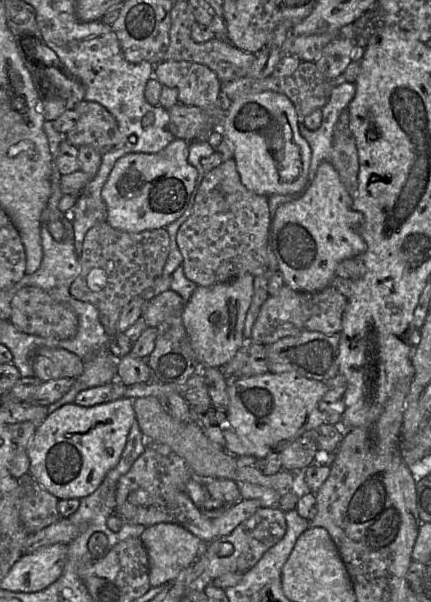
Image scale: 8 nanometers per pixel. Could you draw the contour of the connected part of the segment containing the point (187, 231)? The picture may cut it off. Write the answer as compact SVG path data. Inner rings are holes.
M234 159L224 160L219 166L205 173L200 183L200 186L198 188L191 215L179 227L177 236L176 236L177 245L183 257L182 268L186 278L190 280L191 282L195 283L197 286L208 287L215 284L231 281L244 274L250 274L253 277L257 277L264 274L264 272L266 271L266 266L267 266L267 237L268 237L269 224L270 224L267 200L268 200L268 197L263 195L258 195L249 191L241 183L240 176L237 172Z

